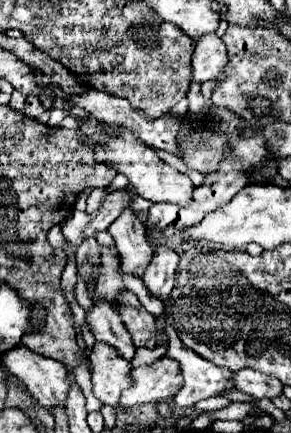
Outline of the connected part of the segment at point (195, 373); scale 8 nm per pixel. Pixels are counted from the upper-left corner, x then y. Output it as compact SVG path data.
M165 316L157 318L157 328L167 336L165 356L179 362L181 374L185 380L184 386L173 396L175 406L187 408L203 398L211 398L227 388L233 388L233 384L231 384L233 372L227 368L219 368L215 364L207 364L207 360L203 360L201 356L195 356L195 352L191 352L179 340L179 336L175 336L175 332L171 332L171 328L167 328Z

